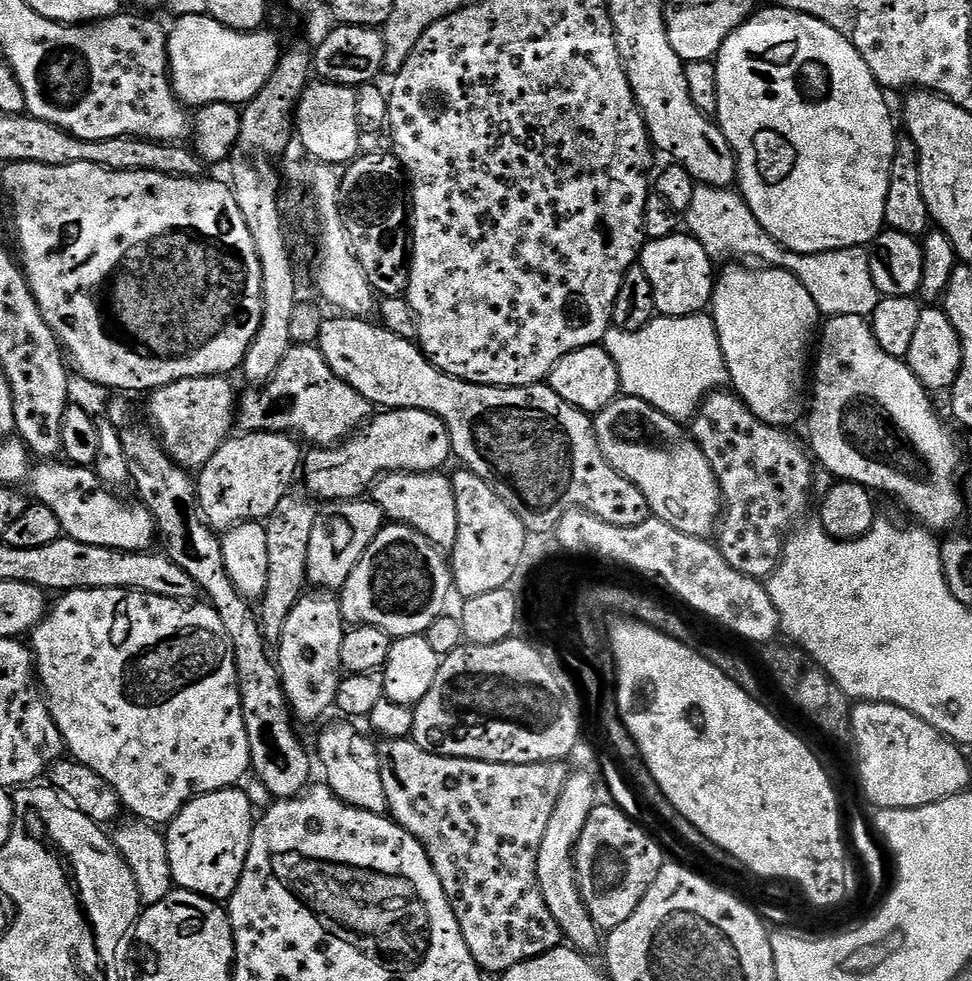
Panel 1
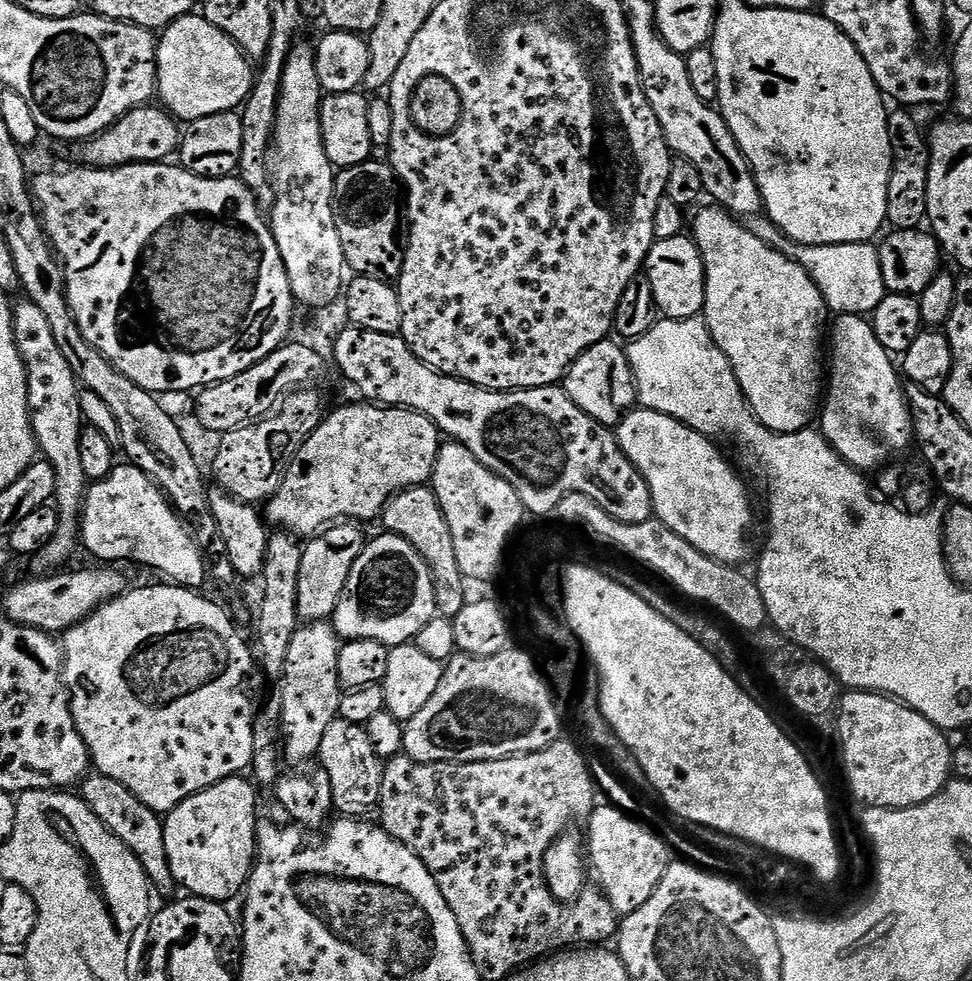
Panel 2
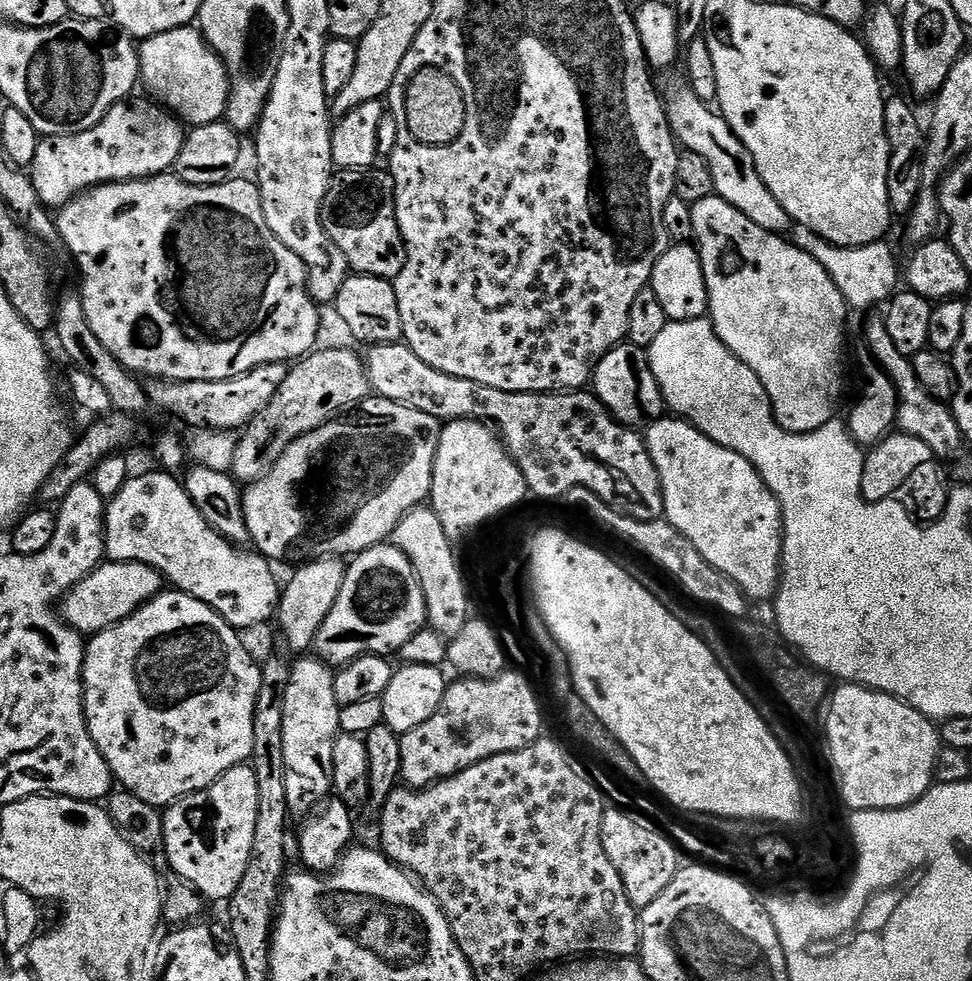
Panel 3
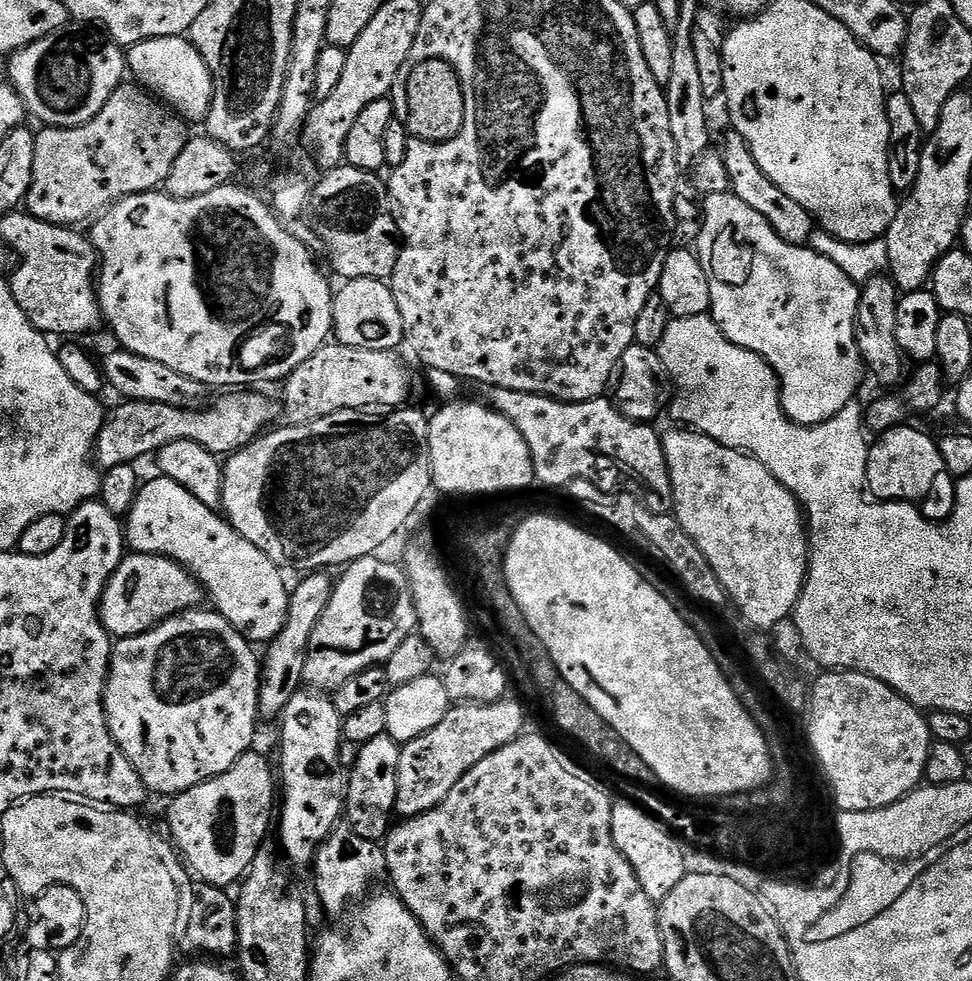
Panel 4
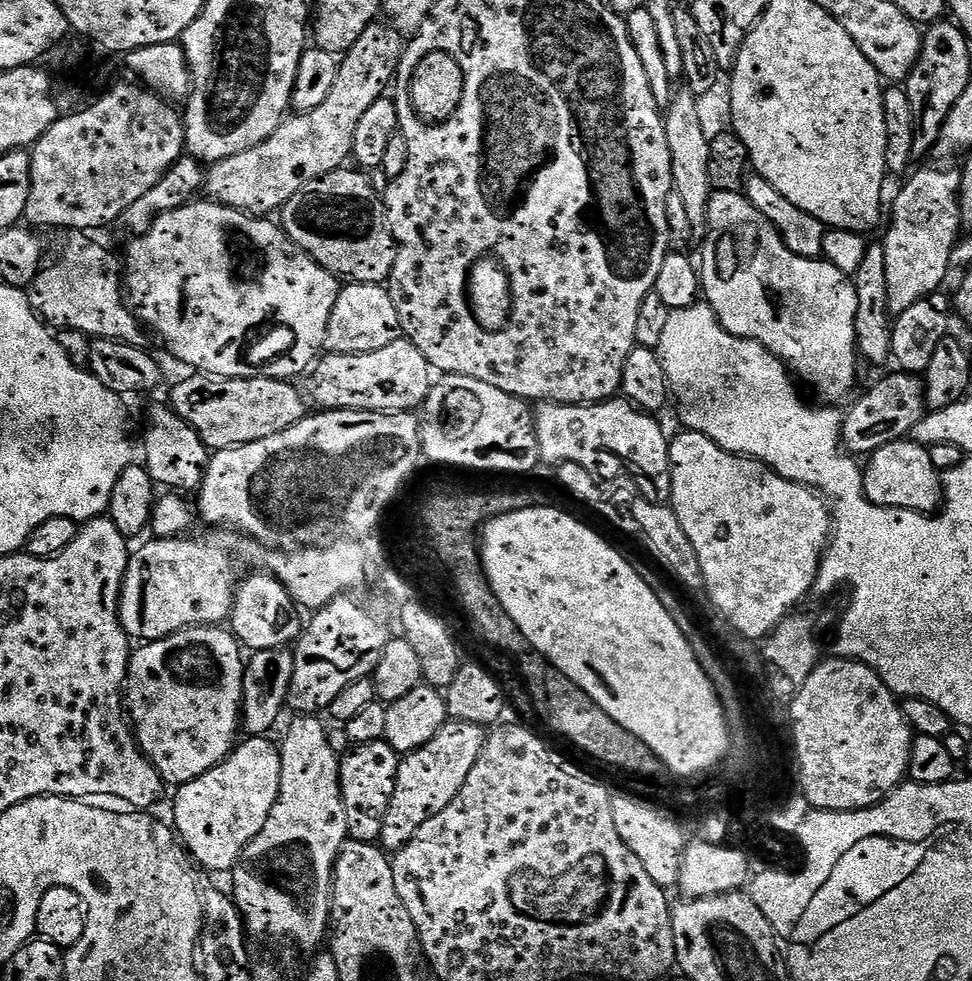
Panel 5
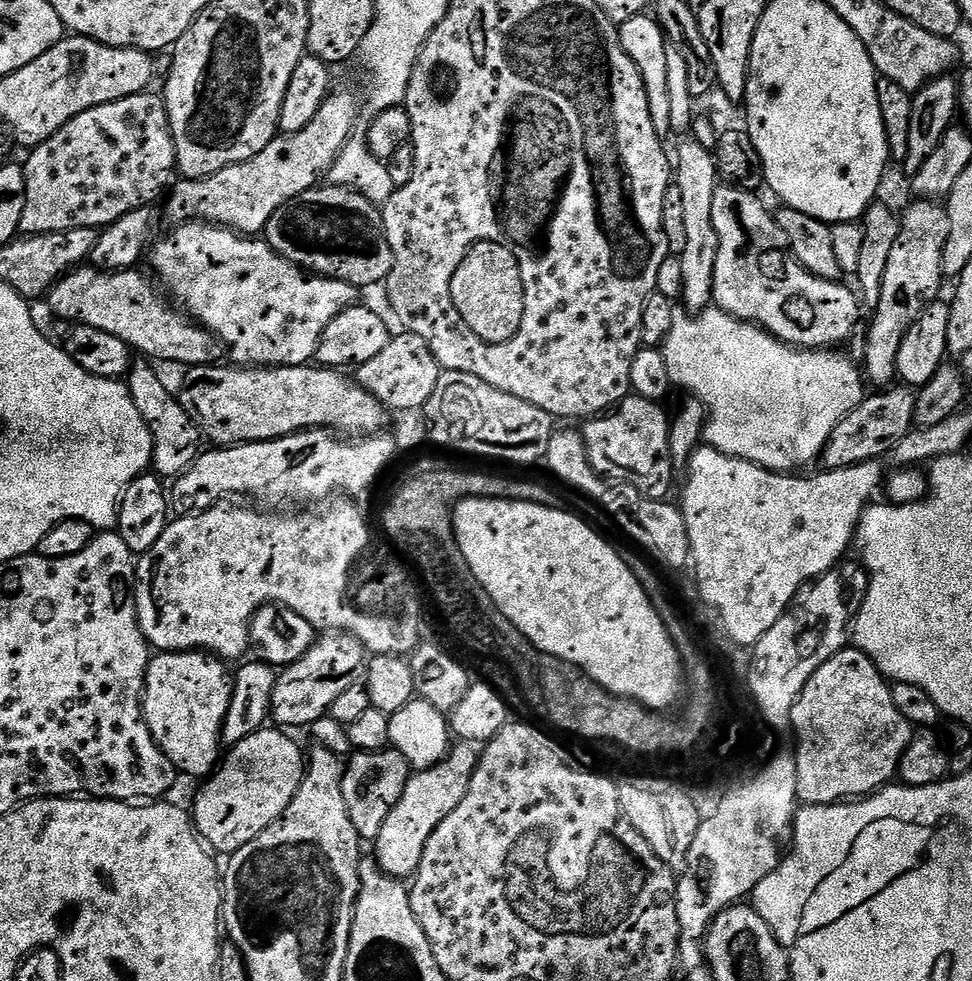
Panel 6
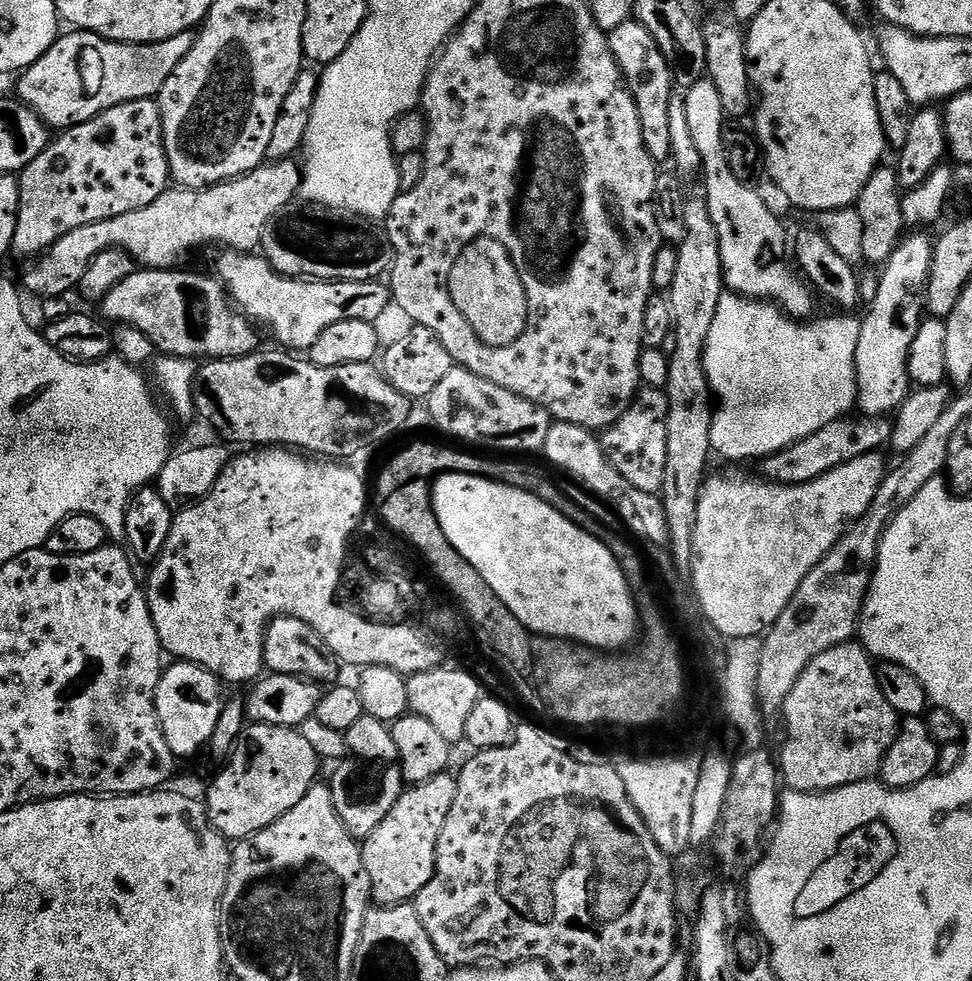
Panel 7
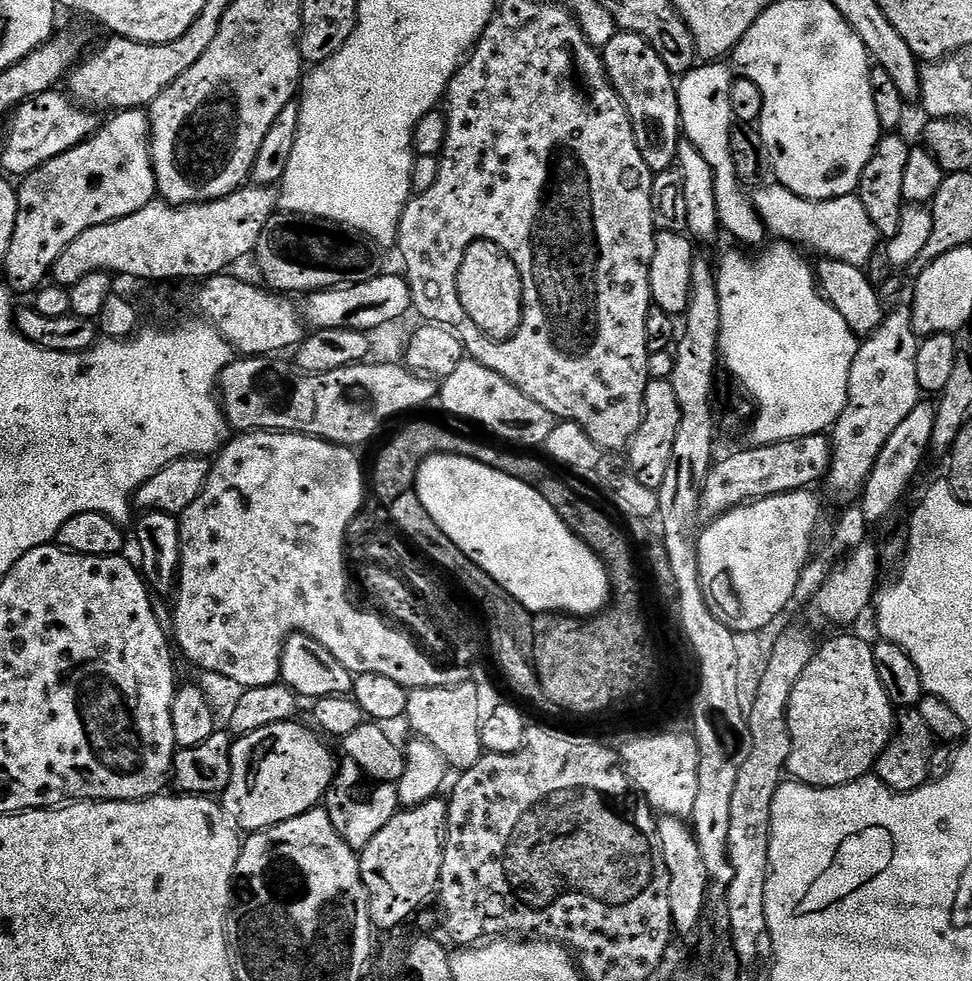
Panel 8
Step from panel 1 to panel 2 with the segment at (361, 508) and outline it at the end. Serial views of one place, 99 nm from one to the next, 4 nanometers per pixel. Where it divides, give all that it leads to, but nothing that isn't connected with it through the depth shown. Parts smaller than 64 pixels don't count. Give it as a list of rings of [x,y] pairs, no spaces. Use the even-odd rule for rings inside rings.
[[[337,522],[311,537],[303,545],[302,567],[298,574],[298,614],[304,622],[328,622],[346,590],[350,570],[362,554],[366,535],[359,523]]]

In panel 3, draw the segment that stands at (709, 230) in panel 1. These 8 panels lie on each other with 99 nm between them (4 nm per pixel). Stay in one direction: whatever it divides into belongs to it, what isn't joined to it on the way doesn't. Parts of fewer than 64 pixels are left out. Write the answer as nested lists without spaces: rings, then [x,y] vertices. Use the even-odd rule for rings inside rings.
[[[799,226],[793,227],[790,239],[794,246],[798,246],[798,250],[806,250],[806,254],[810,254],[810,258],[817,260],[826,270],[826,274],[834,278],[834,286],[842,290],[842,298],[847,302],[849,309],[872,308],[880,303],[883,305],[891,300],[897,291],[898,264],[896,268],[896,256],[888,242],[867,244],[861,248],[840,248],[814,234],[809,228]]]

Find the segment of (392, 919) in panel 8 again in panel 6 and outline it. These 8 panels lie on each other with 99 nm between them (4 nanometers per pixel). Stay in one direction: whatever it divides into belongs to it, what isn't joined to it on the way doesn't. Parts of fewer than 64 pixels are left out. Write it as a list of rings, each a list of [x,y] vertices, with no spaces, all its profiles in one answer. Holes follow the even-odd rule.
[[[460,742],[448,752],[444,759],[432,768],[413,771],[402,790],[402,798],[386,814],[386,822],[382,822],[382,830],[374,842],[374,859],[388,876],[395,876],[404,882],[416,875],[422,862],[422,850],[426,850],[426,842],[434,830],[438,830],[438,822],[450,814],[466,798],[466,790],[470,790],[470,778],[476,769],[478,752],[473,745]]]

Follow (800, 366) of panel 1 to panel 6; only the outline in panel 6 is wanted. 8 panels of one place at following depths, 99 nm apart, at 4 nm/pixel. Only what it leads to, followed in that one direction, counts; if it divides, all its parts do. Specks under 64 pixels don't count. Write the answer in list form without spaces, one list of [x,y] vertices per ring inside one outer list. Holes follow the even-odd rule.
[[[731,186],[717,187],[714,194],[711,218],[718,236],[718,262],[714,262],[712,291],[715,307],[740,320],[747,320],[749,324],[758,324],[777,340],[798,348],[828,350],[840,346],[860,320],[861,301],[857,293],[852,293],[844,282],[823,280],[802,267],[792,257],[786,238],[776,225],[775,215],[764,209],[764,204],[758,197],[759,195]]]

